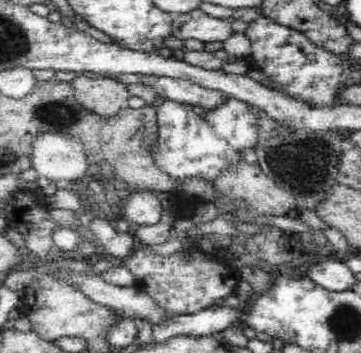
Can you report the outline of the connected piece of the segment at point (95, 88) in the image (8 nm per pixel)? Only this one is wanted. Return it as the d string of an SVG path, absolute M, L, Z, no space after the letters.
M78 74L69 84L75 100L96 115L109 118L128 106L127 86L113 76Z

